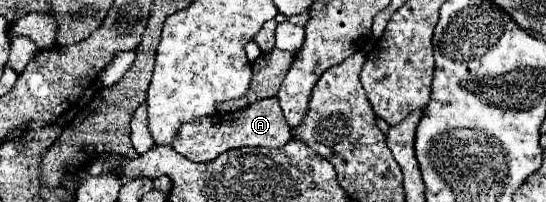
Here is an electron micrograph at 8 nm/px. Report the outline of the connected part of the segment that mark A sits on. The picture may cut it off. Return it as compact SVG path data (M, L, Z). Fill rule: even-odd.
M264 98L258 102L252 102L250 106L236 110L236 112L216 112L210 118L204 118L202 122L186 122L178 130L178 138L174 140L174 150L182 154L184 158L192 162L212 162L222 152L228 152L232 148L242 146L264 146L264 148L280 148L292 140L290 126L286 126L286 118L282 118L282 108L278 104L278 98Z

